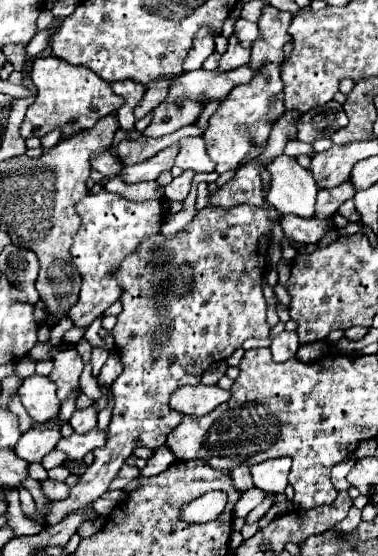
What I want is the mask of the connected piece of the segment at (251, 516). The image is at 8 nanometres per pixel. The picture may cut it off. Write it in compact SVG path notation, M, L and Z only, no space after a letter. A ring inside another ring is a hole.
M268 493L268 498L266 498L262 504L259 504L246 516L246 524L253 524L254 522L257 522L273 504L274 496L272 493Z

